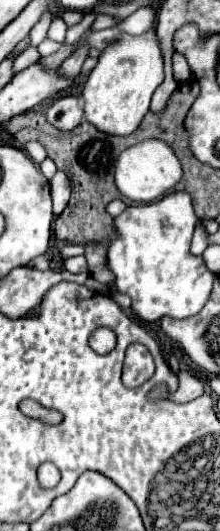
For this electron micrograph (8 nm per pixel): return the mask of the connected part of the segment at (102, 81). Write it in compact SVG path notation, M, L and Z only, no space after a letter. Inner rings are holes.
M155 31L141 37L121 35L111 47L99 55L97 67L91 71L85 87L85 119L107 135L127 137L143 121L149 111L151 97L163 81L163 59L157 47Z

